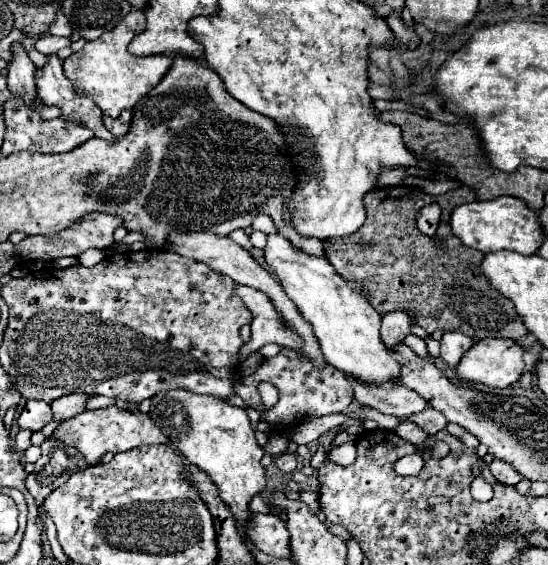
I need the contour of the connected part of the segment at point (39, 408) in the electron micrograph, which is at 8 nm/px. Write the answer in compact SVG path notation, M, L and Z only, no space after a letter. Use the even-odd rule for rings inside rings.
M28 400L24 410L18 416L18 426L22 430L30 430L30 432L42 430L48 422L52 422L50 406L44 402L36 402L36 400Z

